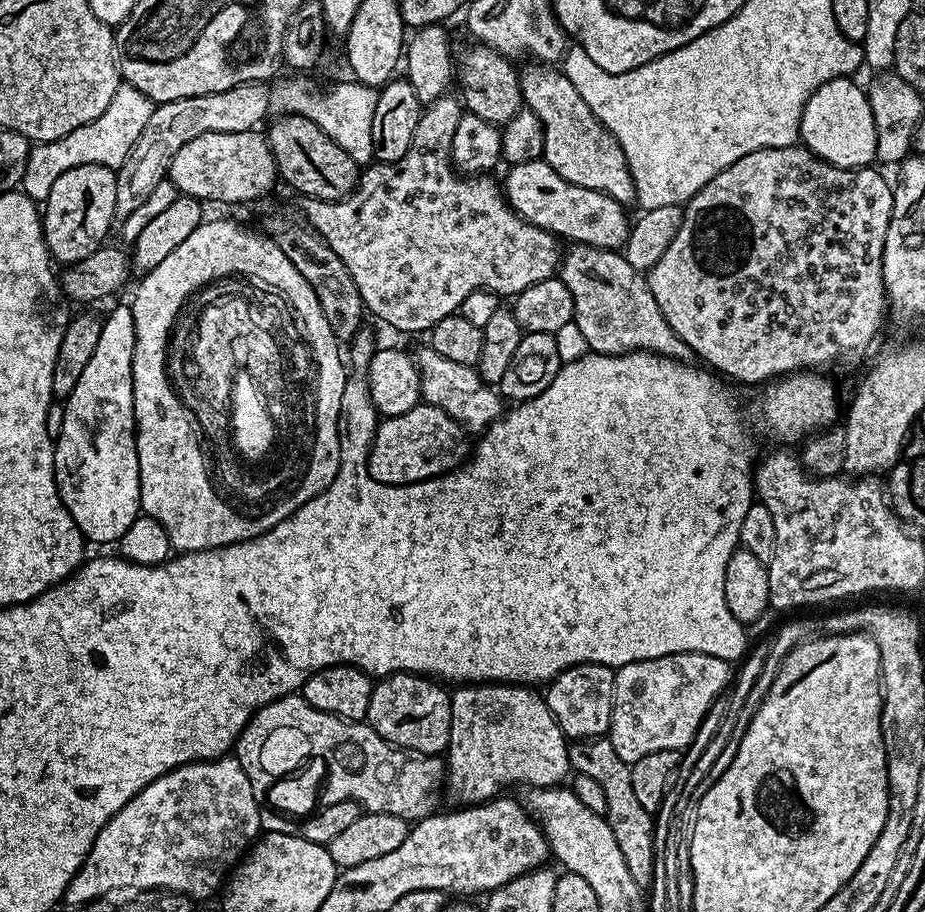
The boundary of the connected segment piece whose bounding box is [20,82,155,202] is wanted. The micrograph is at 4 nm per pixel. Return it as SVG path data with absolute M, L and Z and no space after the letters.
M121 83L116 88L109 106L96 120L73 127L63 138L49 143L36 144L29 149L26 170L21 180L21 189L29 199L47 201L54 182L74 166L102 164L117 169L128 157L143 127L150 120L155 104L136 87Z

